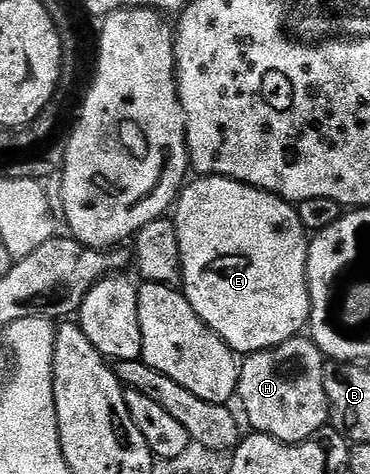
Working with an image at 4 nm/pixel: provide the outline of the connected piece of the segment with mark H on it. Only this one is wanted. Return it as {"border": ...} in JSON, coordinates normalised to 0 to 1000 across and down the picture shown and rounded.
{"border":[[[838,711],[784,713],[770,726],[741,730],[732,738],[708,738],[676,749],[654,766],[646,783],[643,846],[657,846],[657,865],[668,871],[668,890],[681,909],[722,916],[754,932],[824,932],[849,926],[889,890],[884,829],[873,808],[878,749],[862,741]]]}

